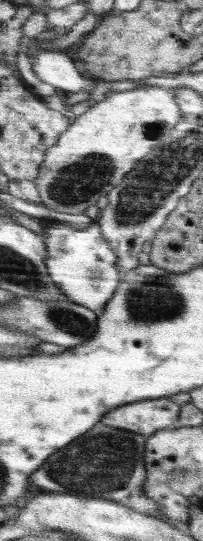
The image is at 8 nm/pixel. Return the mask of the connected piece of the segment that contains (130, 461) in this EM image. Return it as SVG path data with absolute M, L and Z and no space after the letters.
M97 424L85 436L69 442L65 448L49 456L35 470L29 481L36 488L47 488L47 492L71 492L89 498L102 498L117 501L147 515L163 518L157 502L145 496L145 460L143 451L147 438L138 432L121 428L109 428L105 424Z

